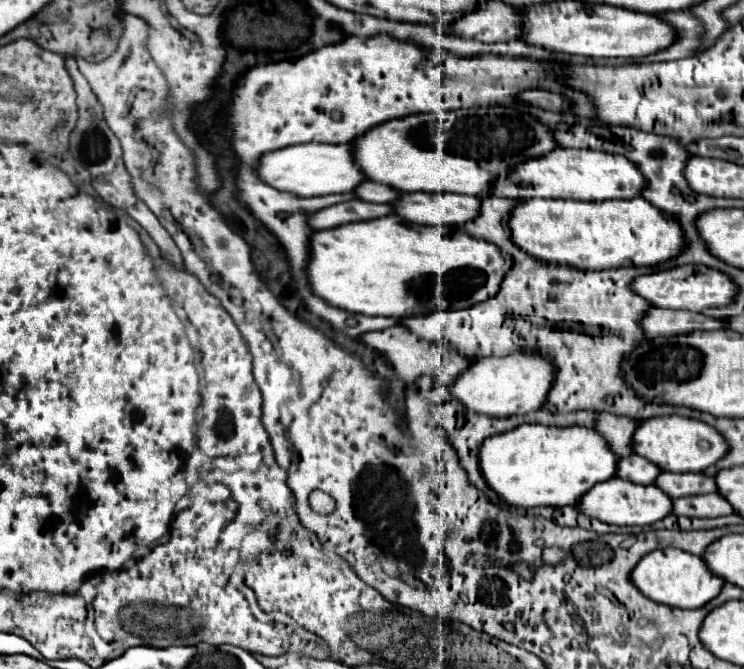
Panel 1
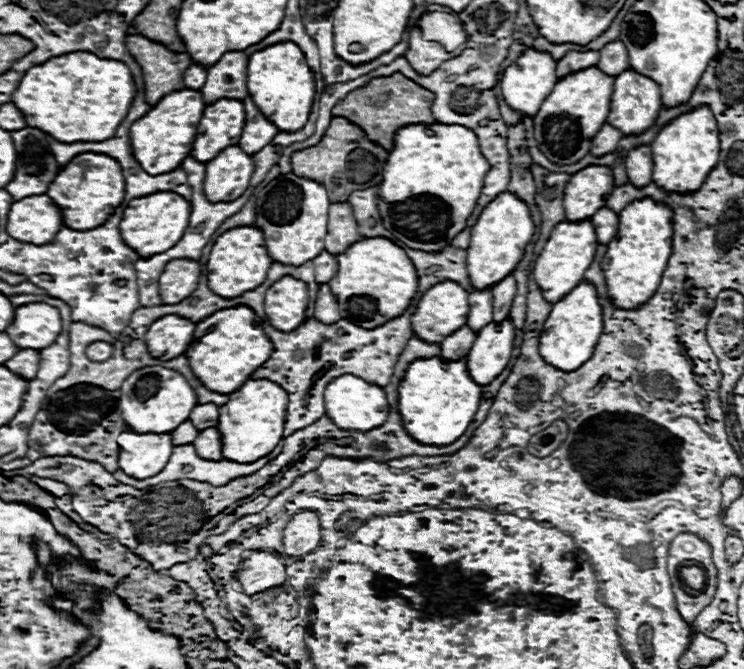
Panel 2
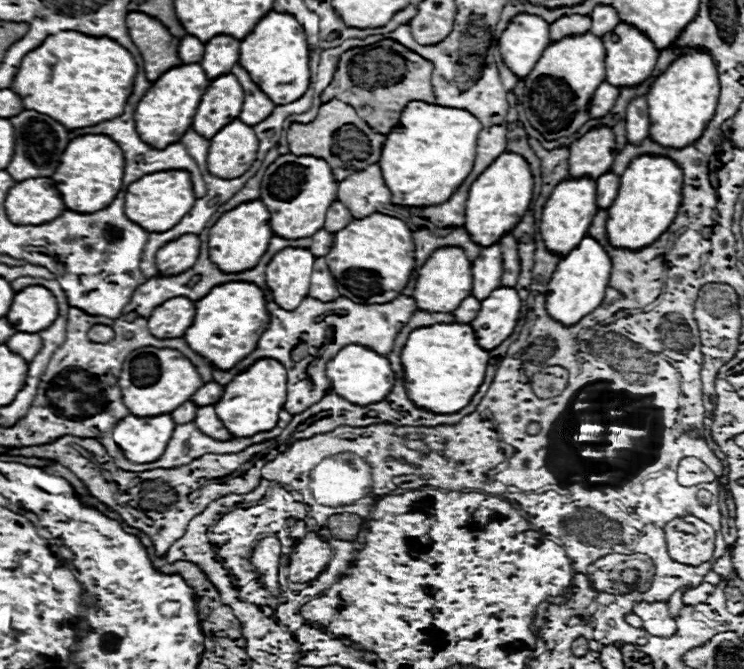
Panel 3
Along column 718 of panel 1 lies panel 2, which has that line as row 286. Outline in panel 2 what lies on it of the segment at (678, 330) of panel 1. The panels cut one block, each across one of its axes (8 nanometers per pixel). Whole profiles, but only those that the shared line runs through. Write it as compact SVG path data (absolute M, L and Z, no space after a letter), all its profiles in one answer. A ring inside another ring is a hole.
M322 284L316 296L316 304L314 304L314 318L322 324L334 324L338 322L340 314L338 314L338 302L334 298L334 294L330 292L328 284Z

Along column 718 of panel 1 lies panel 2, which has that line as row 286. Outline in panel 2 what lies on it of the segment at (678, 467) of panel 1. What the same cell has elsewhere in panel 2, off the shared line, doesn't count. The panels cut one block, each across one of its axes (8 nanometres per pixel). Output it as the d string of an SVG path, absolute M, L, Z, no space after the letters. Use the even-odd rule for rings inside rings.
M440 282L432 286L418 302L412 314L414 334L428 342L440 344L446 336L466 324L468 292L456 282Z

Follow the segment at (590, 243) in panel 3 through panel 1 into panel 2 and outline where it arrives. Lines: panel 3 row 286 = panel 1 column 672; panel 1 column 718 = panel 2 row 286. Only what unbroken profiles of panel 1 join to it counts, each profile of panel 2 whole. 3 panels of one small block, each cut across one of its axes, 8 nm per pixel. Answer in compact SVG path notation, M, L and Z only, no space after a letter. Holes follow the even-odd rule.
M582 280L568 296L564 296L560 302L552 306L552 312L540 336L540 354L546 364L562 372L574 372L586 360L590 360L600 334L602 334L602 308L598 304L594 286Z

